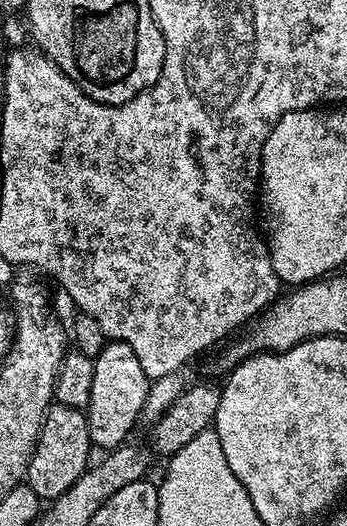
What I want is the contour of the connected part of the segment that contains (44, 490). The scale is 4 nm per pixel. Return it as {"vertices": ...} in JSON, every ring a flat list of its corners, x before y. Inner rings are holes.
{"vertices":[[51,405,26,473,26,482,32,492,36,492,40,500,53,500,68,492,68,488,72,488,72,484,76,484,76,480,80,480,82,473,87,470,91,461,90,450,92,443,85,413,76,408]]}

